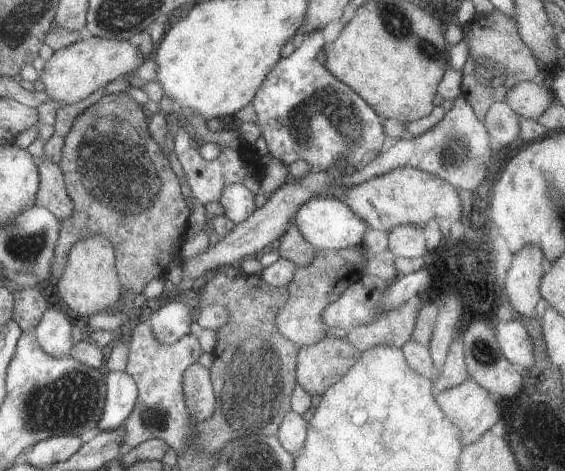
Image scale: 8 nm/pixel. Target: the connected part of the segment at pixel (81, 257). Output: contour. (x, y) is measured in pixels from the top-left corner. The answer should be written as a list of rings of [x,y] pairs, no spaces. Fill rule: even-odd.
[[[93,234],[76,242],[69,250],[55,291],[59,293],[59,300],[85,321],[99,312],[111,311],[124,296],[118,278],[113,244],[103,234]]]

